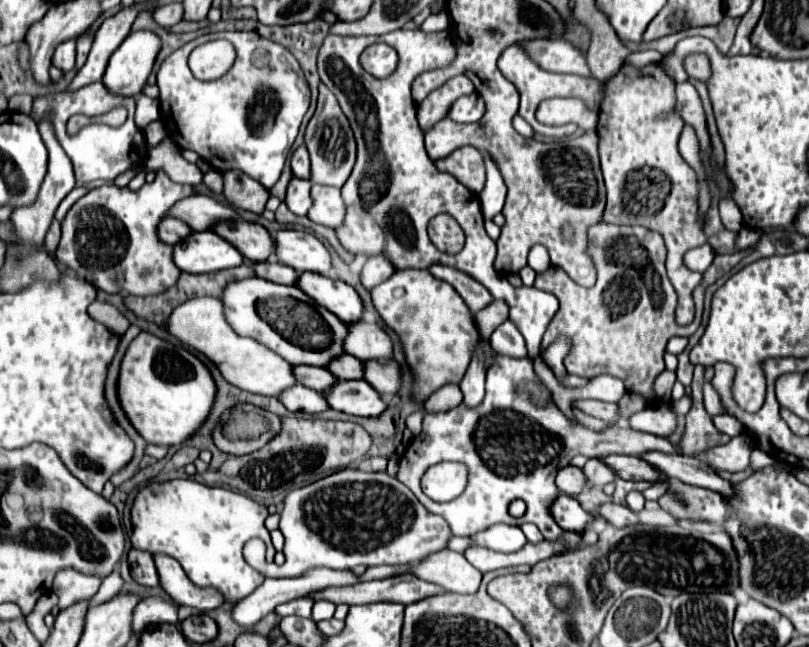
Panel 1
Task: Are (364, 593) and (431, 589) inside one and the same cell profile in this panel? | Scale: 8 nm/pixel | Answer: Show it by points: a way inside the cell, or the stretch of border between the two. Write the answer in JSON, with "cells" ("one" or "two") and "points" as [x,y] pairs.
{"cells":"one","points":[[372,595],[414,583]]}

